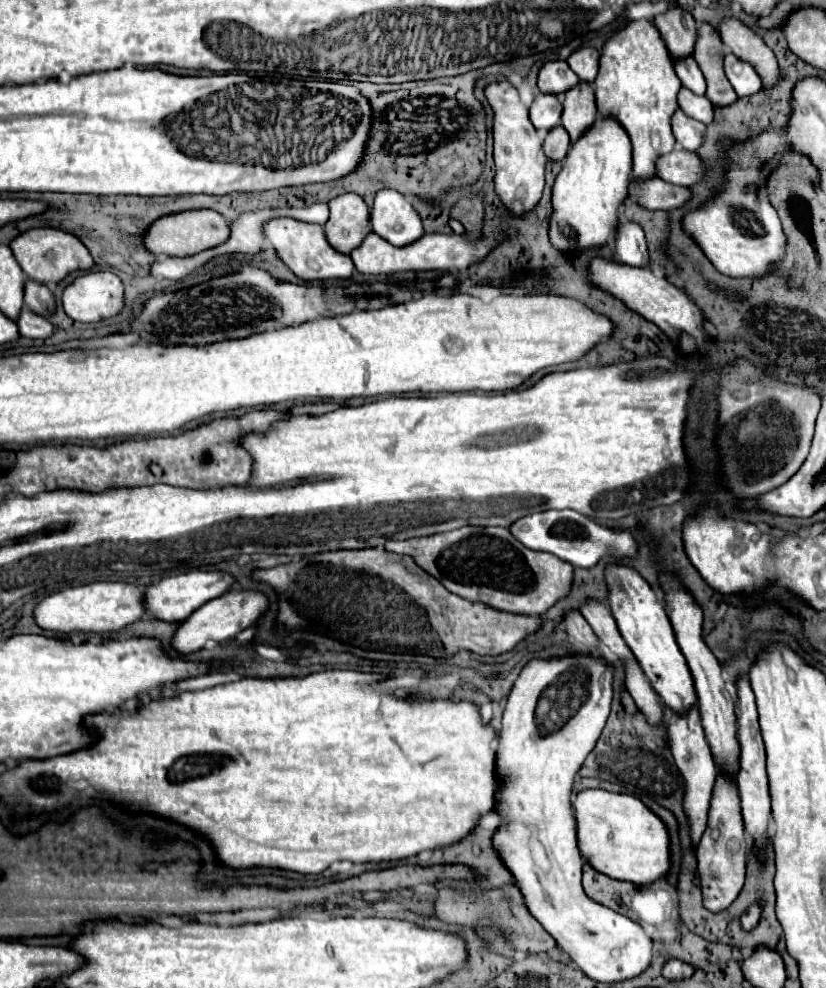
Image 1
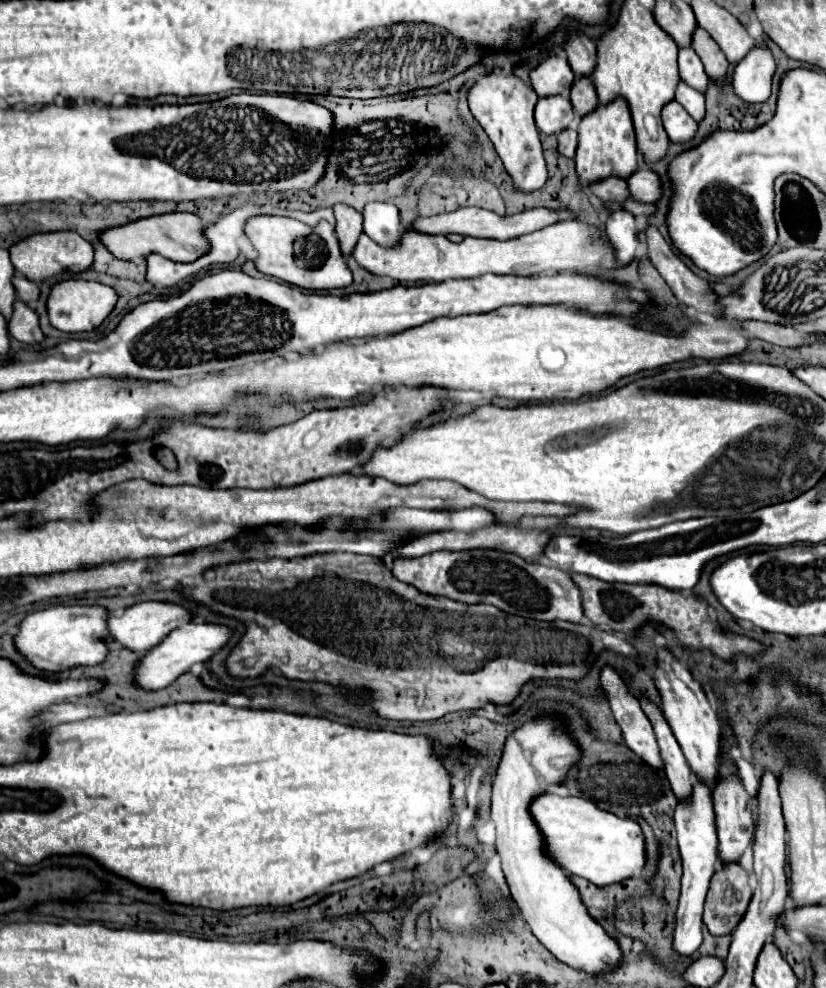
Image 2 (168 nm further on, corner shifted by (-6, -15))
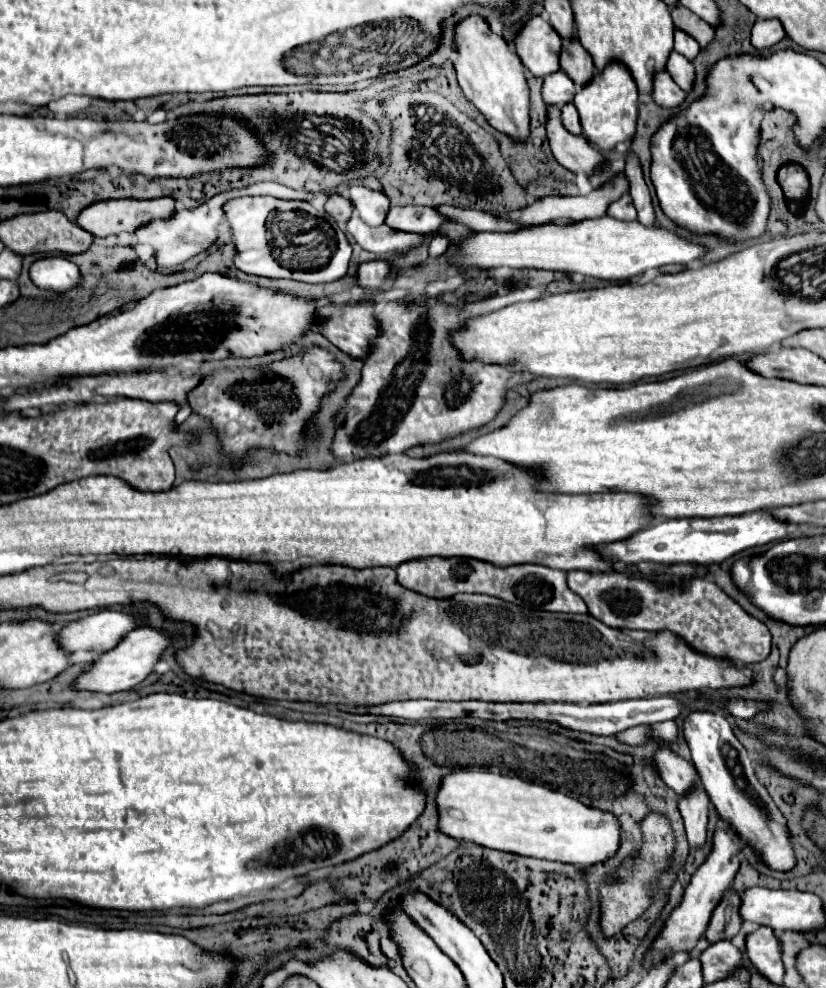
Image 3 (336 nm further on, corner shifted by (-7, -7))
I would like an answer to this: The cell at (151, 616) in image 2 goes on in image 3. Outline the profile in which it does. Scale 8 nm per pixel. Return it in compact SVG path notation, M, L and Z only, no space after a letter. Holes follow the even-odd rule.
M100 610L76 622L68 622L66 626L62 626L56 638L58 646L64 648L64 652L78 652L78 650L106 652L114 648L118 640L136 626L138 620L130 614L116 610Z

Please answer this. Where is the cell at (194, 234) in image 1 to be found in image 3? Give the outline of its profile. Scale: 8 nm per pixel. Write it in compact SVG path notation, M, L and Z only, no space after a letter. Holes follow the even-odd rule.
M156 198L156 200L100 200L84 208L76 218L78 226L96 238L106 238L110 234L134 232L140 224L154 218L168 218L174 214L176 200Z

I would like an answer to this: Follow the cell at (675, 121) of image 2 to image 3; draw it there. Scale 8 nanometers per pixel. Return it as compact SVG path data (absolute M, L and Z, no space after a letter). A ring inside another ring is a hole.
M656 72L654 84L652 84L652 98L662 108L676 108L684 102L686 94L678 88L678 84L668 76L668 72Z

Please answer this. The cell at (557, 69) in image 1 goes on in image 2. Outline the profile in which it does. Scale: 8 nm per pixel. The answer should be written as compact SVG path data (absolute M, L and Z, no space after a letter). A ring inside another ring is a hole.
M547 56L535 70L531 70L531 86L541 98L567 94L573 82L575 76L569 62L561 56Z

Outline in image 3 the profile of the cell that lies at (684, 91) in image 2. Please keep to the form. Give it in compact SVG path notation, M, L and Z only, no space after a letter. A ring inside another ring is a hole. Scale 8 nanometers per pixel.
M676 50L668 56L666 70L670 72L670 76L674 78L674 82L676 82L684 92L688 92L688 90L692 88L692 82L694 82L692 62L690 62L690 60L684 60L684 56L680 56Z

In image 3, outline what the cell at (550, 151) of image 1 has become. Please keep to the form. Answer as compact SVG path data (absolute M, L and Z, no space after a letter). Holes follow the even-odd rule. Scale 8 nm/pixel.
M564 104L564 108L562 108L562 122L564 122L564 126L572 134L580 134L582 132L580 118L578 118L578 112L576 112L576 106L574 104Z

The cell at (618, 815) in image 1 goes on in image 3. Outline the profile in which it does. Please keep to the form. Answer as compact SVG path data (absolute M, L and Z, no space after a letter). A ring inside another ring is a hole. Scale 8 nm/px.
M452 772L440 782L436 806L438 832L484 848L556 860L578 868L604 862L618 850L620 826L612 814L588 808L566 794L520 778L492 772Z

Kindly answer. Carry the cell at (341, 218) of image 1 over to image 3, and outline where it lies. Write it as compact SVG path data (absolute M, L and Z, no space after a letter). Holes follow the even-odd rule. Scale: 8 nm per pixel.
M330 194L326 204L324 204L324 210L338 222L338 224L346 224L352 216L352 202L340 194Z

